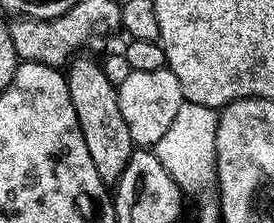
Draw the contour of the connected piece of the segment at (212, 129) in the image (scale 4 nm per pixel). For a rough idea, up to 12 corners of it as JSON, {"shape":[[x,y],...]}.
{"shape":[[182,101],[155,147],[186,194],[217,183],[218,110]]}

